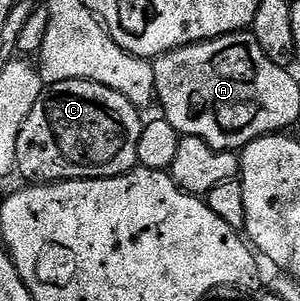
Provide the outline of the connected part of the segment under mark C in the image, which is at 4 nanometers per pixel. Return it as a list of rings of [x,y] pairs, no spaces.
[[[94,81],[48,86],[35,103],[17,144],[17,169],[33,183],[118,177],[138,168],[142,114],[119,91]]]

